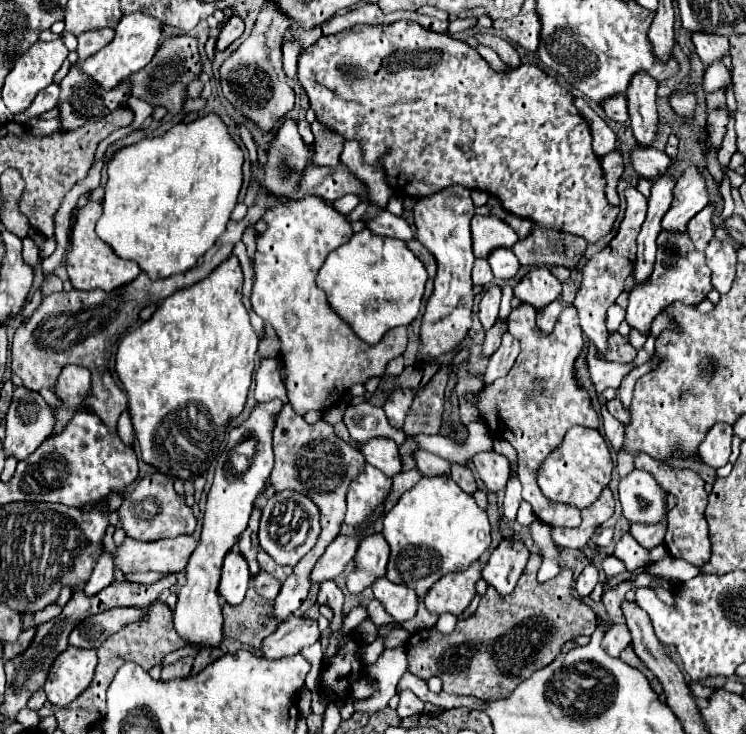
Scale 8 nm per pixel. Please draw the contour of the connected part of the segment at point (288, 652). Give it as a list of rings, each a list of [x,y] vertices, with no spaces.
[[[290,616],[284,620],[276,632],[262,640],[262,654],[266,658],[292,656],[298,654],[304,646],[312,646],[320,638],[320,630],[316,620],[306,620],[298,616]]]

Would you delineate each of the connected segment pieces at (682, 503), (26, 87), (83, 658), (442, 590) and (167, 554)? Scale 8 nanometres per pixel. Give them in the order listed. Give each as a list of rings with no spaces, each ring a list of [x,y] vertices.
[[[640,454],[636,458],[636,468],[654,472],[658,482],[662,482],[662,486],[666,486],[666,490],[670,490],[676,496],[676,506],[668,512],[668,534],[664,540],[668,552],[674,558],[684,558],[694,566],[702,566],[702,562],[710,560],[710,552],[712,552],[712,544],[710,544],[710,536],[708,536],[708,522],[704,516],[704,510],[708,504],[708,494],[704,490],[702,476],[690,468],[682,468],[682,470],[672,468],[656,458],[650,458],[648,454]]]
[[[62,40],[36,42],[34,46],[30,46],[30,50],[26,50],[26,54],[22,54],[22,58],[18,58],[18,62],[14,64],[14,68],[10,70],[10,74],[4,80],[2,100],[4,100],[6,108],[12,114],[26,112],[30,108],[30,104],[34,102],[34,98],[38,96],[38,92],[54,82],[54,74],[60,70],[66,56],[68,56],[68,48],[62,44]]]
[[[68,646],[68,650],[54,660],[50,676],[44,684],[48,700],[58,708],[68,706],[90,686],[96,666],[98,666],[96,650],[80,650]]]
[[[474,562],[470,564],[468,570],[450,572],[442,580],[438,580],[424,598],[428,612],[432,614],[450,612],[458,616],[462,610],[466,610],[466,606],[476,594],[474,584],[480,578],[480,572],[482,572],[482,566]]]
[[[178,536],[170,540],[156,542],[140,542],[134,538],[126,538],[116,552],[112,554],[114,566],[124,574],[130,572],[182,572],[190,554],[194,552],[196,540],[192,536]]]

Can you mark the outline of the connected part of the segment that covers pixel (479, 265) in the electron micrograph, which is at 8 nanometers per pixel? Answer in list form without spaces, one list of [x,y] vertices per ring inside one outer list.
[[[482,258],[476,260],[474,268],[472,268],[472,282],[480,284],[480,286],[488,286],[492,280],[494,280],[494,276],[492,276],[490,264],[486,260],[482,260]]]

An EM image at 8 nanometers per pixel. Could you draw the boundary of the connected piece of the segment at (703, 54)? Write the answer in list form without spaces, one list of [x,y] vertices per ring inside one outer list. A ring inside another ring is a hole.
[[[692,34],[692,42],[704,66],[710,66],[716,60],[722,60],[730,50],[728,38],[718,34]]]

